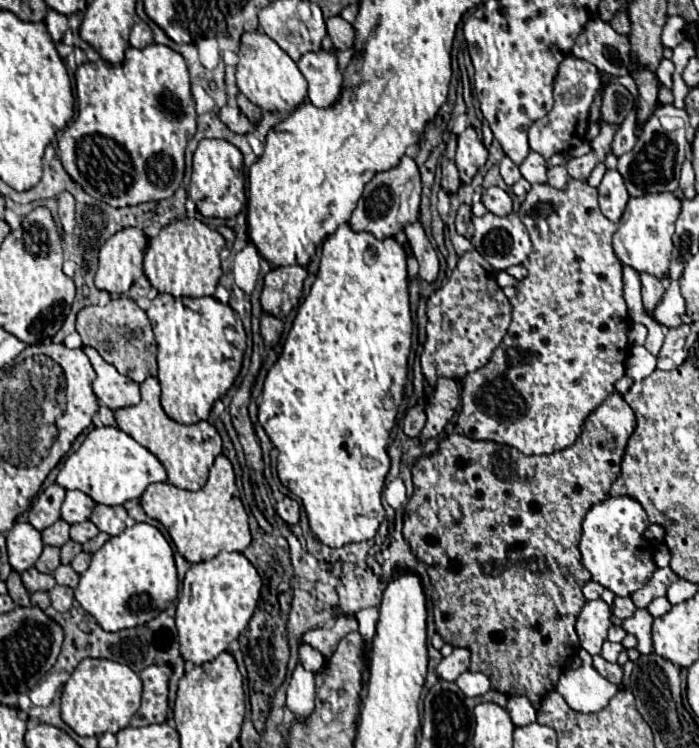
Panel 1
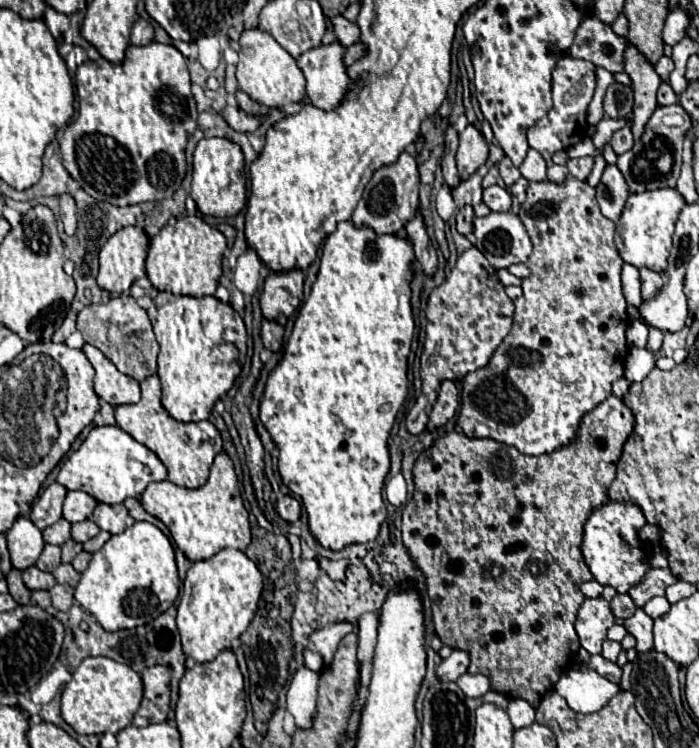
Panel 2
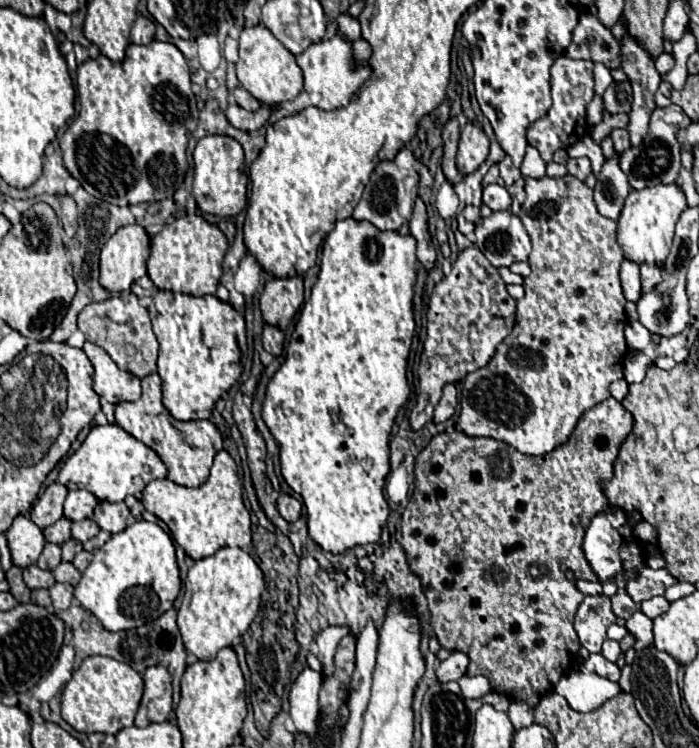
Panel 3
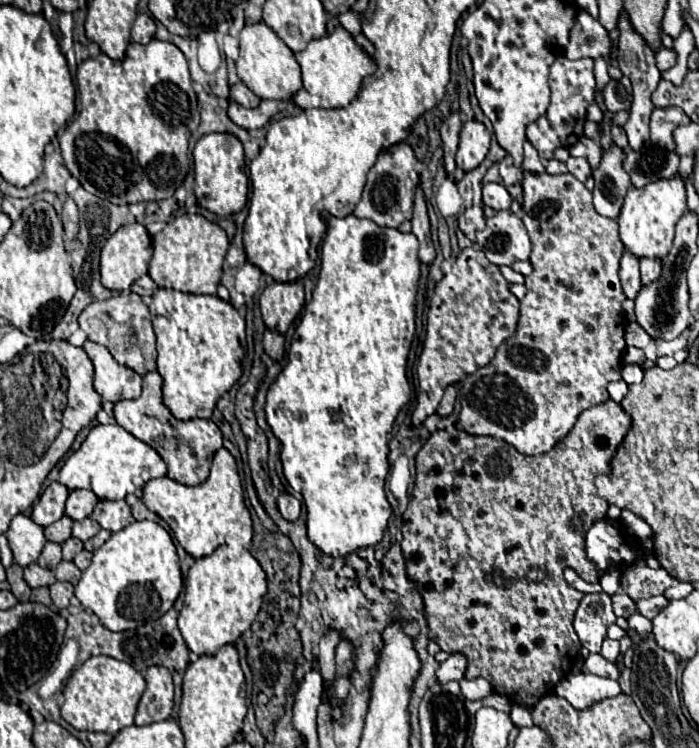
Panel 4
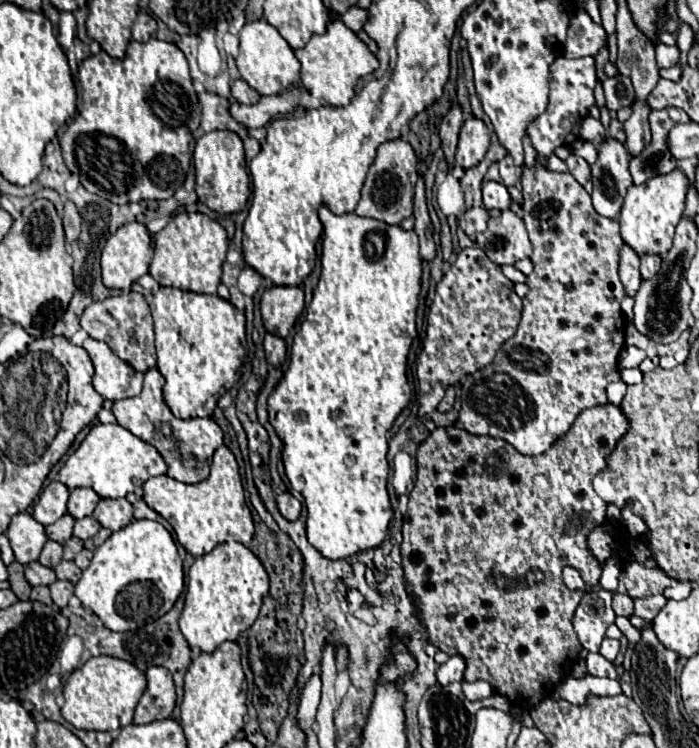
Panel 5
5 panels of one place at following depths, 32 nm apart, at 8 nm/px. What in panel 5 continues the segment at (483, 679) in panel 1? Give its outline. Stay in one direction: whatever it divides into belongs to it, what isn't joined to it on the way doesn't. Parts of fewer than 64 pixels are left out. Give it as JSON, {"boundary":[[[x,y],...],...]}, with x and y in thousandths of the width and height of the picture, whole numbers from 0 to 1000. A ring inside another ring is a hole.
{"boundary":[[[661,909],[661,922],[670,936],[690,936],[704,928],[704,917],[695,909],[681,909],[681,912]]]}

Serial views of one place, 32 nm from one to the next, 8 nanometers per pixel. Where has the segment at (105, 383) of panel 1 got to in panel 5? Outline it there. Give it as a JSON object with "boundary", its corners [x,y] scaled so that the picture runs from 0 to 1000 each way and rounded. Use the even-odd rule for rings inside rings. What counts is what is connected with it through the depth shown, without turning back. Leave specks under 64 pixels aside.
{"boundary":[[[126,452],[120,455],[117,465],[129,473],[134,484],[134,495],[137,495],[134,519],[146,532],[166,537],[200,527],[206,500],[195,497],[189,489],[169,481],[149,457]]]}

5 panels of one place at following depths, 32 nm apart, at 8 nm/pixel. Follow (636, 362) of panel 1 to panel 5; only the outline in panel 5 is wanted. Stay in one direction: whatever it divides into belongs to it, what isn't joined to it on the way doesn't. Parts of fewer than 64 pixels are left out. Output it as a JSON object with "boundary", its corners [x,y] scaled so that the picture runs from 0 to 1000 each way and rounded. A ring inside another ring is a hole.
{"boundary":[[[893,492],[887,495],[888,508],[896,513],[914,513],[918,511],[920,499],[914,492]]]}

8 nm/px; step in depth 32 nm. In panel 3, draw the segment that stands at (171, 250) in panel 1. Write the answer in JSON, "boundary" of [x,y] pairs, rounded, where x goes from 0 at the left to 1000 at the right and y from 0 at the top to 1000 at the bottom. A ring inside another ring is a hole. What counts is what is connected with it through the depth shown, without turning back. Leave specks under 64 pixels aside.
{"boundary":[[[260,289],[237,299],[232,310],[217,316],[212,369],[229,388],[246,388],[275,396],[306,393],[318,369],[318,348],[326,334],[323,316],[312,302],[298,299],[289,289]]]}

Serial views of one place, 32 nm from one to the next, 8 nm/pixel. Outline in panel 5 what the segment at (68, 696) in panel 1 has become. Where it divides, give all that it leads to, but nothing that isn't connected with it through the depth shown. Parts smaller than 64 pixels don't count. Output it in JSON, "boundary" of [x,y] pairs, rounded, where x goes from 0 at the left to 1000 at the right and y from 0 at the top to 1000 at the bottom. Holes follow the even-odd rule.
{"boundary":[[[137,877],[109,893],[92,914],[92,944],[89,957],[106,973],[114,976],[146,976],[160,979],[189,968],[195,941],[209,922],[206,901],[186,885],[160,877]]]}

